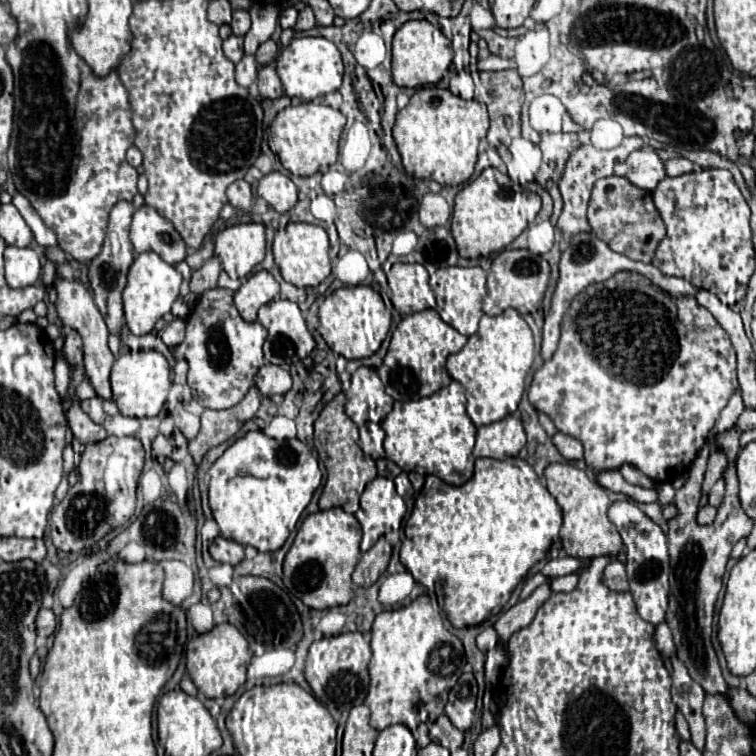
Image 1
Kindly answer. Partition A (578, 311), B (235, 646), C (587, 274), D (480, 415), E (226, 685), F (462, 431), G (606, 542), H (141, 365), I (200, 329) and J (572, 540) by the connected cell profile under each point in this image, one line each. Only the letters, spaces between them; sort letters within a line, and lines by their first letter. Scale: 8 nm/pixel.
A
B E
C
D
F
G J
H
I

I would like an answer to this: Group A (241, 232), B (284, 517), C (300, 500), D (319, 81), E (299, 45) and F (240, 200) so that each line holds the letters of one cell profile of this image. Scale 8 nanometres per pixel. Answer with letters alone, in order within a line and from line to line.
A
B C
D E
F

